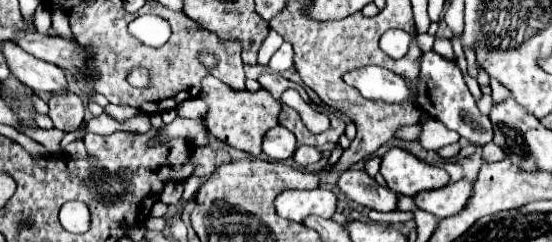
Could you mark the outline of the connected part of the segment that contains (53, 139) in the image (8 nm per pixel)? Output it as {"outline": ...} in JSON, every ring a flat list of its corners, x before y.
{"outline":[[33,128,33,130,29,132,29,136,35,138,37,142,41,142,43,146,47,146,47,150,49,150,51,154,55,154,55,152,59,150,59,142,61,142,61,138,63,138,65,134,63,134,61,130,57,130,57,128,51,128,51,130]]}

